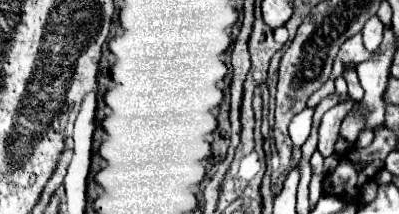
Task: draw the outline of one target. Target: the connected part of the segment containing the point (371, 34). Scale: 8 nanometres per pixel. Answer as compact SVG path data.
M371 17L371 19L365 23L361 35L363 35L363 41L365 41L367 51L373 53L373 51L381 45L381 41L383 41L383 25L381 25L379 17Z

